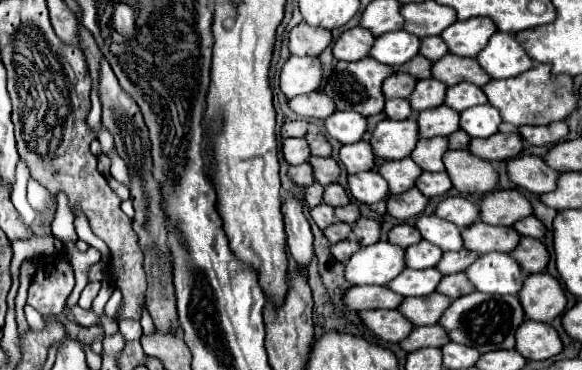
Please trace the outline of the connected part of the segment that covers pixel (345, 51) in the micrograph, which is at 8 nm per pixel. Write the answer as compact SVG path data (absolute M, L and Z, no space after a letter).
M363 27L347 29L337 37L333 45L333 57L341 61L359 61L365 55L369 55L373 41L375 37Z

